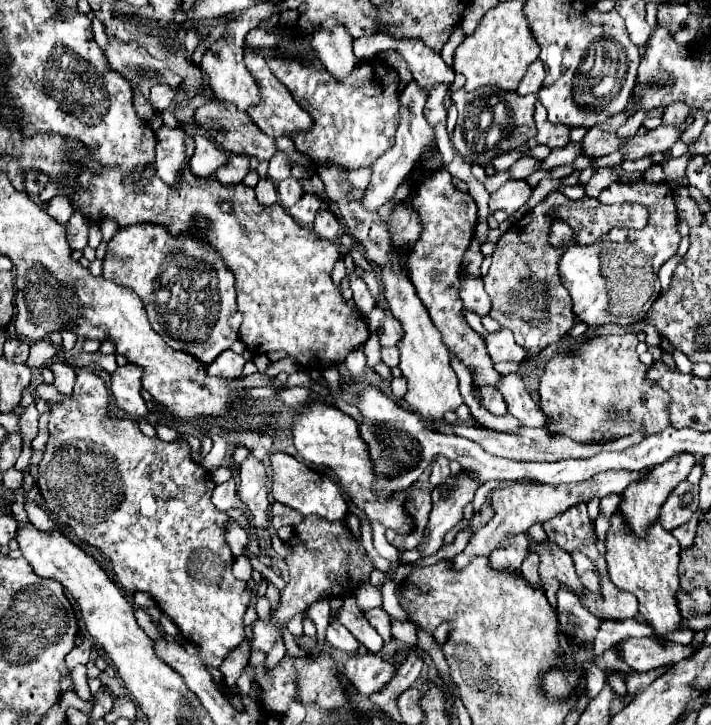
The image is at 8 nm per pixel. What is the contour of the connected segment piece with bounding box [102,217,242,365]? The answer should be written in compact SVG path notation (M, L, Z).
M194 217L188 233L172 237L164 225L144 223L130 225L128 229L118 229L108 241L108 253L104 257L104 279L114 281L116 285L124 285L132 289L144 303L152 329L162 335L162 339L174 347L182 349L206 365L210 365L222 351L230 349L238 339L238 329L242 323L242 313L236 309L236 289L234 289L234 273L220 261L220 253L208 245L208 241L198 231L208 227L206 217Z

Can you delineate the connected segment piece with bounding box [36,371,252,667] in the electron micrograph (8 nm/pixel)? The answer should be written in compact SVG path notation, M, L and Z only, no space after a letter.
M92 371L78 373L74 391L68 397L48 383L38 385L36 391L44 391L42 399L50 405L50 439L38 465L38 487L50 515L68 525L76 537L96 545L110 557L112 569L128 593L148 591L160 609L180 627L180 633L202 649L202 659L218 667L228 651L244 639L242 615L252 593L246 591L244 581L232 575L234 557L224 539L228 515L218 511L210 501L214 491L212 475L190 459L188 443L148 439L136 419L110 419L106 413L112 405L112 395Z

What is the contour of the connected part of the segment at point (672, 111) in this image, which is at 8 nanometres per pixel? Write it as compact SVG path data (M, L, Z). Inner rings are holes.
M670 103L668 107L664 107L662 123L668 123L668 125L684 123L686 117L688 117L688 113L690 113L690 107L686 103Z

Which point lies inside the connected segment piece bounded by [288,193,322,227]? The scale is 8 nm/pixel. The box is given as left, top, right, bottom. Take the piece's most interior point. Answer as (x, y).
(304, 211)

